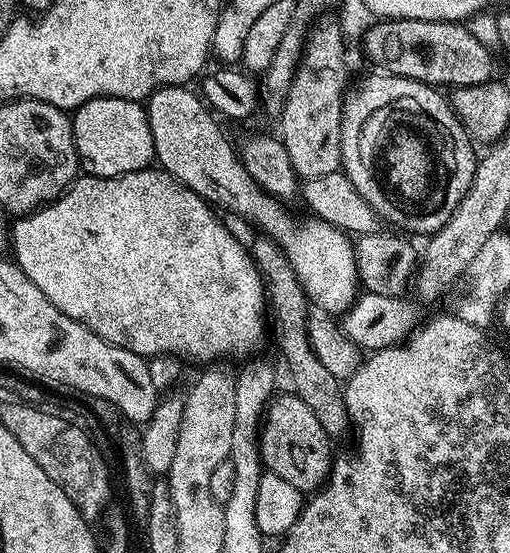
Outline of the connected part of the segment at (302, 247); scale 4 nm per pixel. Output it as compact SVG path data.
M167 85L147 98L145 108L149 131L153 131L158 168L172 173L205 200L240 213L259 228L260 234L276 241L281 251L285 251L308 302L316 310L341 315L350 309L357 296L359 272L355 269L355 247L348 234L314 215L299 225L288 206L265 192L253 175L245 171L236 146L234 149L230 139L219 130L216 114L196 90L194 93L191 87Z

